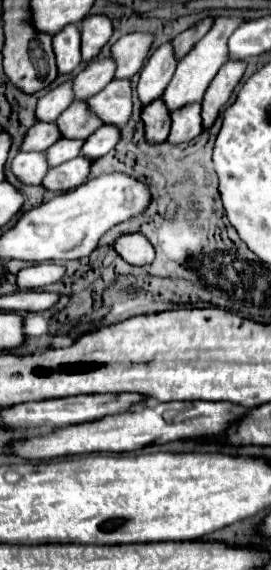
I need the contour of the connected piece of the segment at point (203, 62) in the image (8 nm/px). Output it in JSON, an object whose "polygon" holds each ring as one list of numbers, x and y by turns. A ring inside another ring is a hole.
{"polygon":[[224,16,224,18,218,18,214,22,214,26,210,28,210,32,178,62,178,68,164,92,164,100,166,100,166,106,170,112,174,112,176,108,182,108,190,102,198,102,202,100,208,84,214,80,214,76,218,74,218,70,228,62,228,54,226,54,226,42,230,38,230,34,240,26,244,24,246,20,242,16]]}

